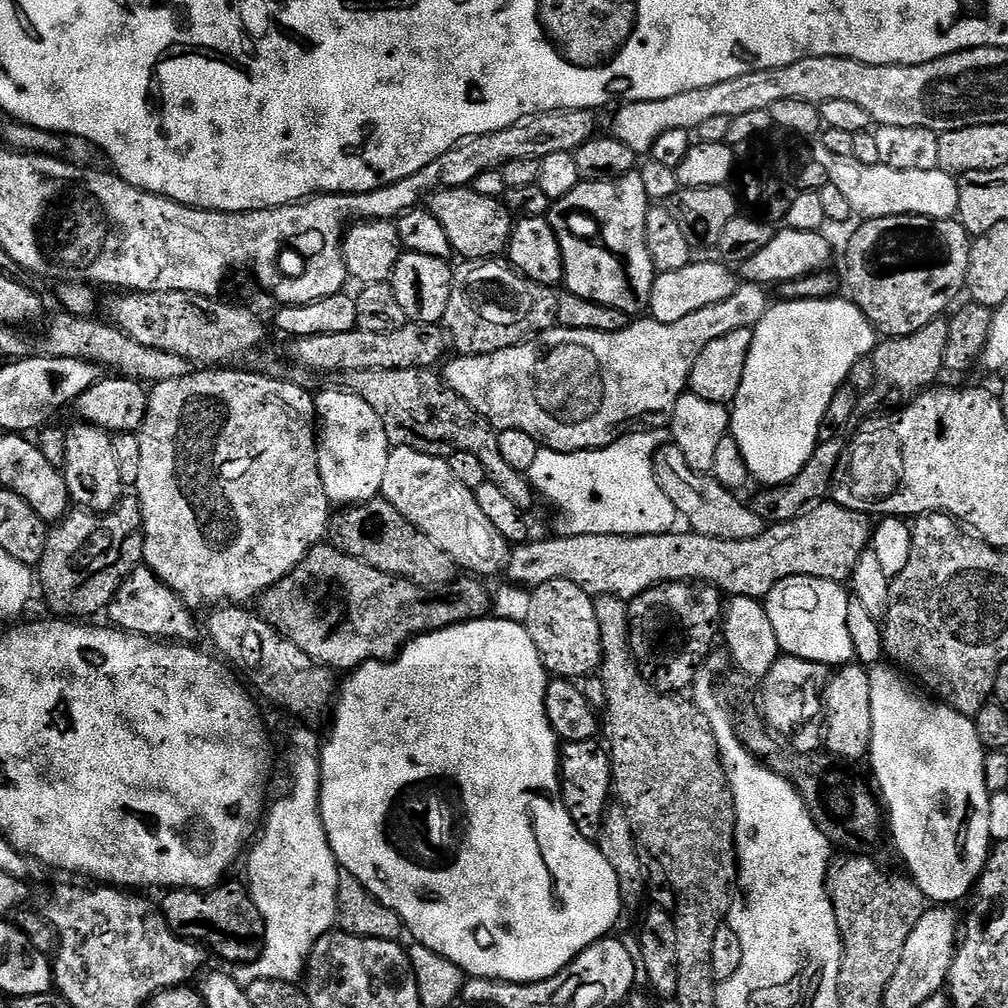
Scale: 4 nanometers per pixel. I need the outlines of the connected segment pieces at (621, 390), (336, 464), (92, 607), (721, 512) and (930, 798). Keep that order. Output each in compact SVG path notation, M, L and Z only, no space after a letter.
M747 282L741 283L734 290L734 294L730 294L730 298L722 298L722 302L714 302L714 306L702 306L702 310L694 310L694 314L686 314L686 318L678 318L678 322L670 322L669 324L651 318L636 318L622 330L614 330L613 332L574 330L573 328L559 326L547 328L544 332L538 332L531 338L525 338L520 343L512 344L509 348L503 348L497 352L483 352L480 356L457 355L455 357L456 360L449 359L443 365L443 368L445 368L444 372L442 371L442 379L462 399L470 402L470 406L474 406L474 410L478 415L483 416L497 430L506 428L526 430L526 434L530 434L535 440L540 441L541 445L559 452L585 452L591 448L605 448L625 435L626 429L629 427L627 424L631 420L644 420L647 416L671 417L678 398L684 395L688 388L690 370L694 370L694 362L698 358L698 354L702 354L702 350L706 350L706 345L709 342L715 342L718 338L723 338L726 334L730 334L730 330L755 329L757 322L764 317L770 307L770 299L768 300L768 296L764 292L767 291L761 285Z
M332 388L329 392L315 397L318 417L318 466L322 474L322 486L326 486L326 494L333 505L364 504L381 495L382 477L386 475L386 462L390 451L388 435L378 414L374 414L374 410L361 396L355 396L353 392L337 388Z
M135 498L121 499L120 503L112 509L111 512L101 512L99 514L89 512L87 510L72 510L63 520L59 521L49 531L48 541L46 542L46 550L42 554L38 565L38 584L44 587L44 600L53 608L55 615L60 618L84 618L80 616L92 616L95 612L103 613L107 609L108 604L114 598L114 594L118 590L118 586L122 586L122 582L130 575L135 568L141 567L144 558L144 519L142 518L142 510L140 502Z
M675 442L661 444L652 461L662 494L674 502L679 519L683 523L685 520L688 523L685 525L691 531L706 534L706 538L723 540L749 540L764 533L766 521L747 503L743 504L733 489L719 484L715 476L690 470L690 466L686 466L686 458L682 458L682 450L678 450Z
M881 662L869 667L868 677L872 710L870 760L872 756L872 772L876 775L874 784L882 797L890 828L892 824L896 848L908 863L907 871L922 890L925 901L936 906L955 905L955 900L962 899L967 892L969 895L975 889L993 843L990 834L990 793L984 773L986 749L980 740L976 721L954 710L949 704L937 702L927 695L919 696L891 663Z

